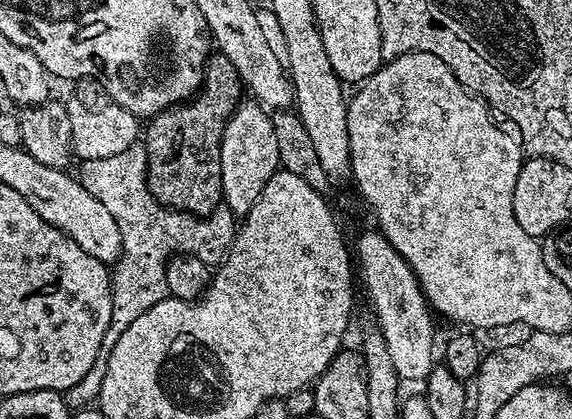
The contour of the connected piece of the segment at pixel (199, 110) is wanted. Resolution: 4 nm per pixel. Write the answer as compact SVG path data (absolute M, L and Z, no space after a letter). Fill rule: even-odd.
M216 52L204 67L204 80L195 95L150 119L142 134L148 153L148 187L162 205L197 216L207 216L221 205L222 132L241 100L242 83L234 64L225 54Z

